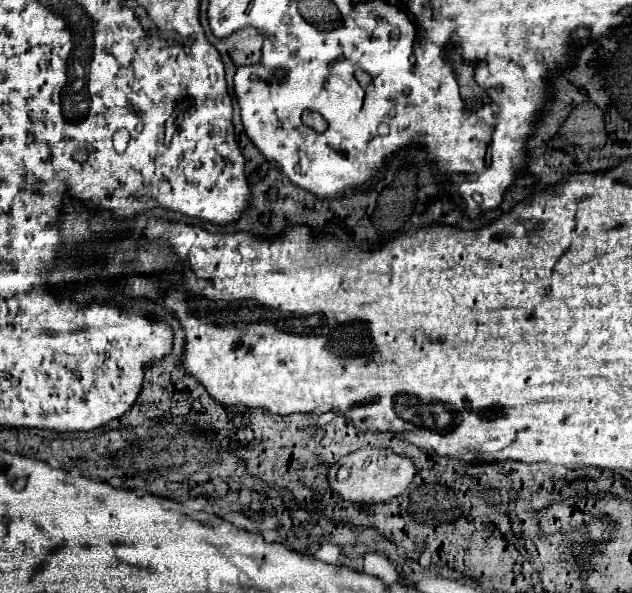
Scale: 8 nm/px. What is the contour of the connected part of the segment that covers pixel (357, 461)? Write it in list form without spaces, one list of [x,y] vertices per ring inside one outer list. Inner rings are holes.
[[[361,447],[353,453],[349,453],[347,457],[343,457],[343,461],[339,465],[331,465],[329,467],[329,475],[327,475],[327,483],[333,489],[333,493],[337,493],[341,499],[351,501],[351,503],[361,503],[361,505],[375,505],[375,503],[385,503],[401,493],[407,491],[409,483],[415,477],[415,465],[411,463],[411,459],[395,455],[389,449],[383,447]],[[345,465],[349,469],[349,477],[345,481],[337,481],[337,469]]]

